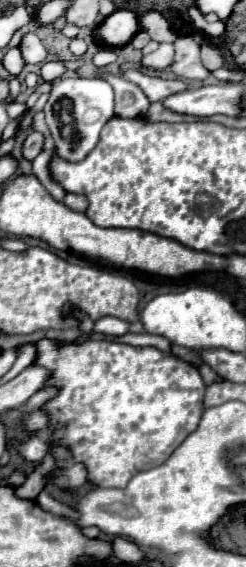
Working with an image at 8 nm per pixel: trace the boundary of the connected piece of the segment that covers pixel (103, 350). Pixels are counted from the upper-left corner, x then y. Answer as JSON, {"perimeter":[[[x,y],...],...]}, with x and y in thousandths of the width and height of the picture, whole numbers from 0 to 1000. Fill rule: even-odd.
{"perimeter":[[[163,596],[138,603],[146,635],[130,646],[195,653],[187,681],[228,681],[236,691],[171,716],[203,741],[228,787],[293,794],[301,815],[333,815],[358,829],[358,850],[407,861],[504,861],[520,847],[577,832],[667,818],[683,804],[740,783],[740,776],[805,755],[829,727],[837,681],[797,646],[732,635],[707,624],[675,624],[642,614],[553,614],[496,603],[341,600],[252,603],[220,596]]]}

